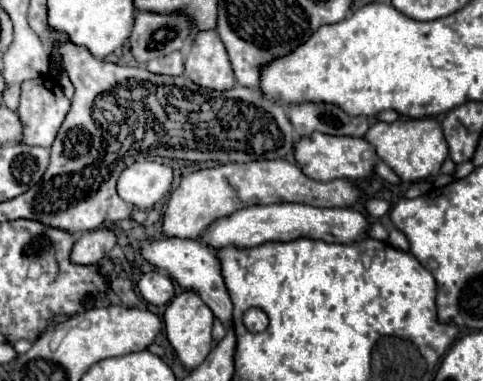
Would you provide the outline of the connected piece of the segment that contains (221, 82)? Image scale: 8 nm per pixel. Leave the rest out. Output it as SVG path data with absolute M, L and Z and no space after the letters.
M214 30L196 34L184 68L184 74L202 88L224 92L236 86L226 48Z

